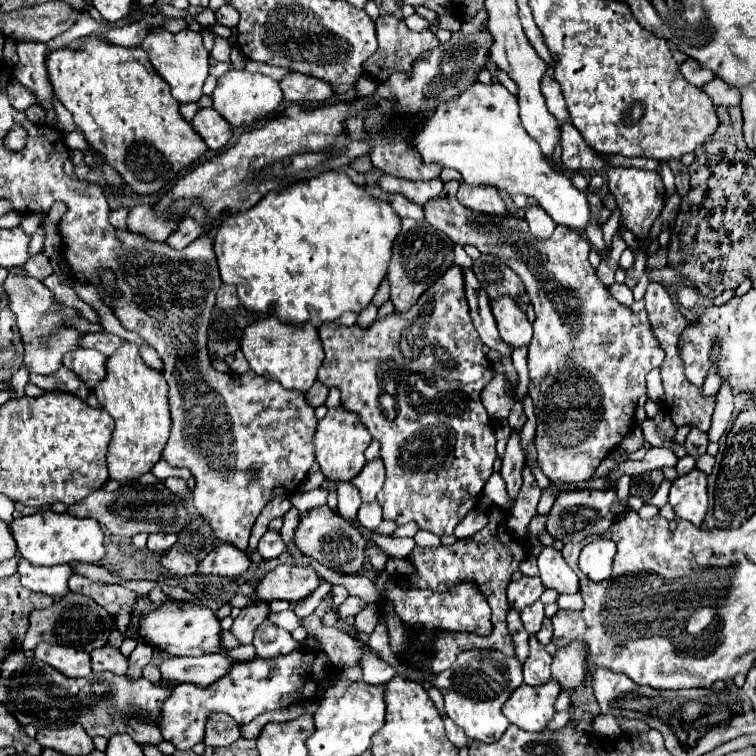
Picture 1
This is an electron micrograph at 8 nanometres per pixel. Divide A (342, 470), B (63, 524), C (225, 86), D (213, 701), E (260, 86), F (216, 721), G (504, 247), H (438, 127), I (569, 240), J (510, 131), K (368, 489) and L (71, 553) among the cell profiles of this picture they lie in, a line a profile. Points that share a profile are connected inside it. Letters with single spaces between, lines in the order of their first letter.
A
B L
C E
D
F
G I
H J
K

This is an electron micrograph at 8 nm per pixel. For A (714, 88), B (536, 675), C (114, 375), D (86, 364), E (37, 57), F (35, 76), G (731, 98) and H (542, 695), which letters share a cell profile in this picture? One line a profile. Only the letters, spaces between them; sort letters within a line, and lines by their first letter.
A G
B
C
D
E F
H

